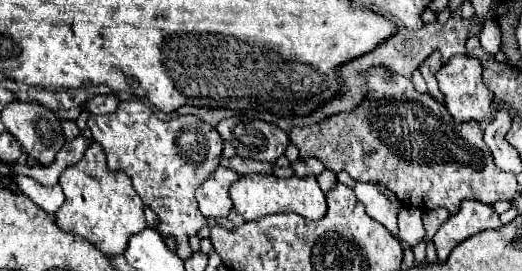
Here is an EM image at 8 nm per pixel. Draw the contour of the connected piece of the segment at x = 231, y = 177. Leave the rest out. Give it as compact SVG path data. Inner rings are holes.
M217 167L211 179L207 179L197 189L197 203L205 217L227 217L233 209L229 197L229 187L239 179L239 175L229 167Z

